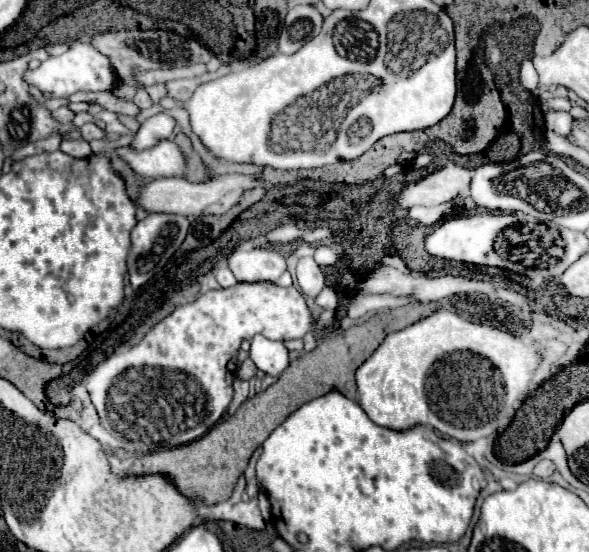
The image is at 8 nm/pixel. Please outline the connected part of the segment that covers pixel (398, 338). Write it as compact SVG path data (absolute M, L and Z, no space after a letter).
M438 310L434 312L432 316L404 328L404 330L398 330L398 332L392 332L384 338L384 342L376 348L376 352L356 370L356 384L358 384L358 402L360 406L364 408L364 412L370 416L372 422L376 422L378 426L384 426L384 428L392 428L392 430L406 430L406 428L412 428L416 424L426 424L426 426L432 426L436 430L440 430L442 434L450 436L450 438L456 438L460 442L474 442L482 436L490 436L500 420L508 414L514 414L522 402L526 400L528 396L528 382L530 378L534 376L536 368L540 366L542 362L542 346L538 342L526 342L524 338L520 336L514 336L512 332L508 330L502 330L502 328L494 328L494 326L486 326L486 324L474 324L474 322L468 322L464 318L460 318L458 314L454 312L448 312L448 310Z

